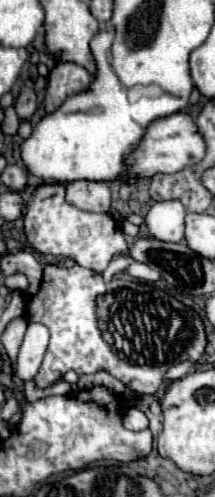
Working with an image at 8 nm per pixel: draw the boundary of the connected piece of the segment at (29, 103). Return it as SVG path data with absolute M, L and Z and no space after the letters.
M28 80L20 92L20 96L16 98L16 114L20 120L30 120L32 114L36 112L36 94L34 94L34 88L32 88L32 82Z

